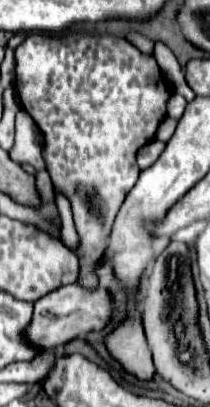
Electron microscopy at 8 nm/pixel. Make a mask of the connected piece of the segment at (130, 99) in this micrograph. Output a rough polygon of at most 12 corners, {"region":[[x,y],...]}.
{"region":[[32,33],[16,91],[94,267],[170,87],[130,41]]}

